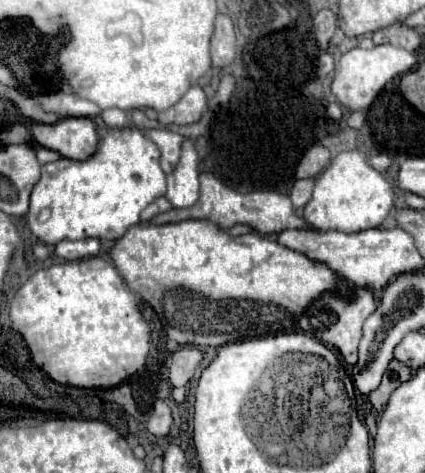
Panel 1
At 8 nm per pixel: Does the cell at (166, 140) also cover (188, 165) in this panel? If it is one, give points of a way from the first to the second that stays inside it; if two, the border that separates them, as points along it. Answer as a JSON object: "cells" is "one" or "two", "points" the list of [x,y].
{"cells":"two","points":[[167,174],[171,173],[171,170],[173,170],[173,168],[177,165],[177,160],[180,160],[181,144],[184,144],[186,139]]}

